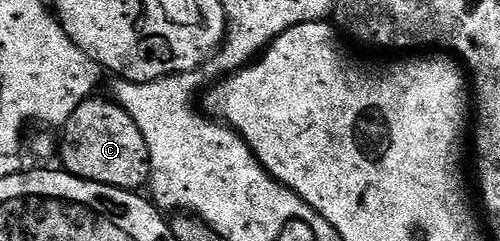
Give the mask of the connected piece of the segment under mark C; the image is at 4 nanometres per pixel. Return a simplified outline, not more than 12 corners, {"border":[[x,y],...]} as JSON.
{"border":[[93,96],[58,134],[87,182],[139,191],[152,177],[138,124]]}

